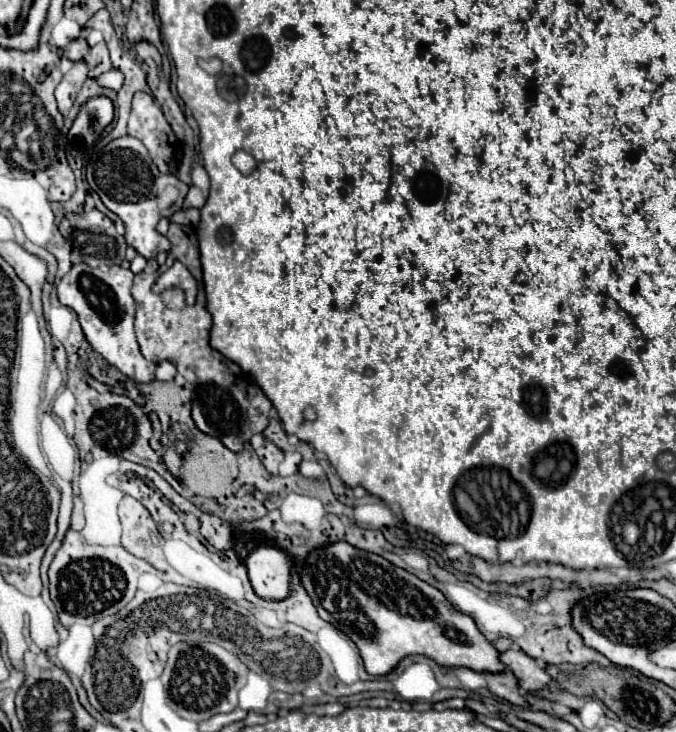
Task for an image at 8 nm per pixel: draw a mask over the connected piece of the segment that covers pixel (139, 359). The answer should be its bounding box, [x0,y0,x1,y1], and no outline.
[57,264,155,382]

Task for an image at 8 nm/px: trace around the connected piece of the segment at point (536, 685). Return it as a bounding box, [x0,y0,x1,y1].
[499,650,549,692]

